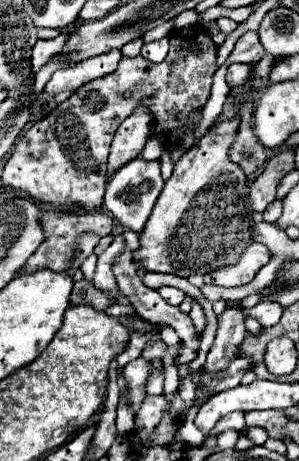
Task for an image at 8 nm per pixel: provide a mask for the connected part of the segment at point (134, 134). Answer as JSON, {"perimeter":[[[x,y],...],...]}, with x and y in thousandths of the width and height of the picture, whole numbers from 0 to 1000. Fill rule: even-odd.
{"perimeter":[[[468,228],[448,241],[448,249],[435,249],[388,284],[361,336],[361,380],[375,380],[375,371],[401,367],[415,354],[455,345],[475,332],[502,297],[502,275],[508,275],[508,254],[495,236]]]}

